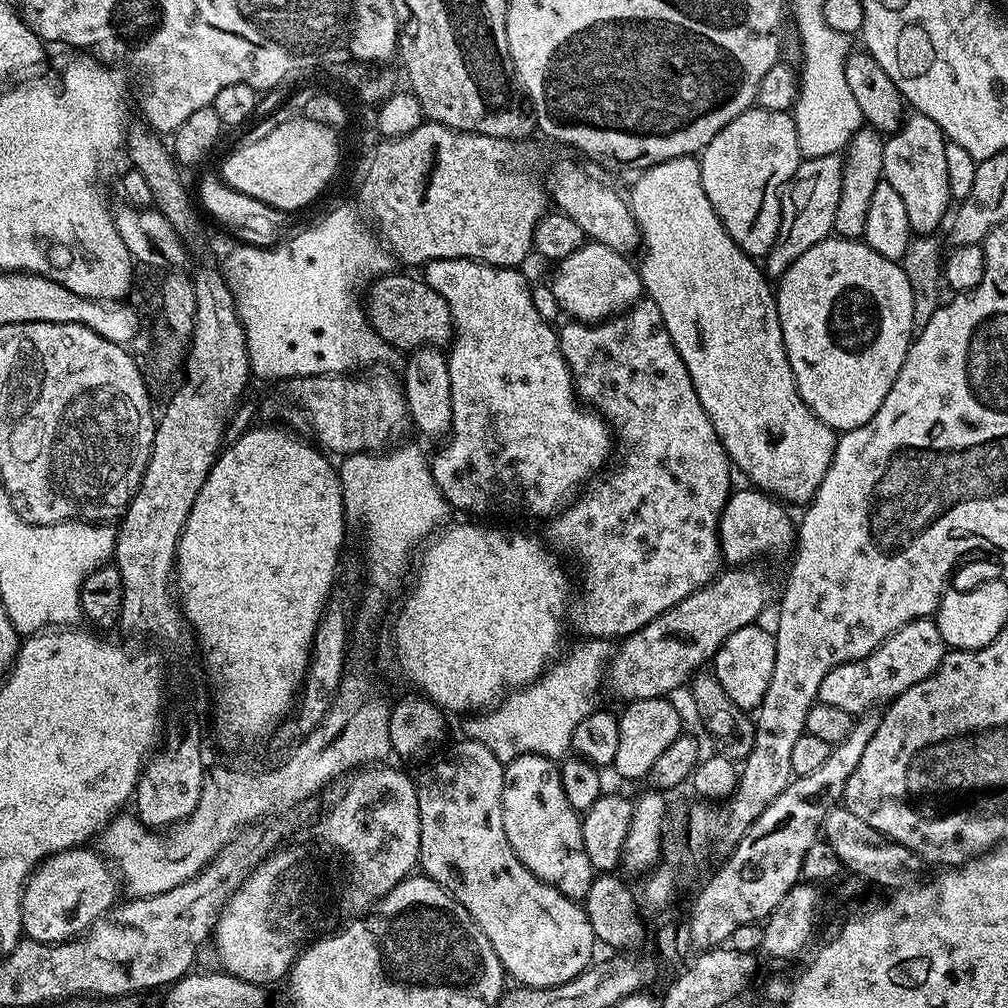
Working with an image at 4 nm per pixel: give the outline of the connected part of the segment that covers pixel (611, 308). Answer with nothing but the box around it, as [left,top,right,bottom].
[551,242,644,323]

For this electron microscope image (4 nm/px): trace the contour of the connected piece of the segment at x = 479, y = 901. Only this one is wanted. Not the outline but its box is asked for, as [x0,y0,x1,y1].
[418,738,598,988]

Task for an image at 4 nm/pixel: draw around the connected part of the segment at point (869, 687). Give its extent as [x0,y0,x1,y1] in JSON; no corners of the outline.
[819,619,946,714]

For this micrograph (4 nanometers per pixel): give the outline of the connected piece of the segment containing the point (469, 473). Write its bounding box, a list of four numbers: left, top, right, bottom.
[422,258,614,518]

